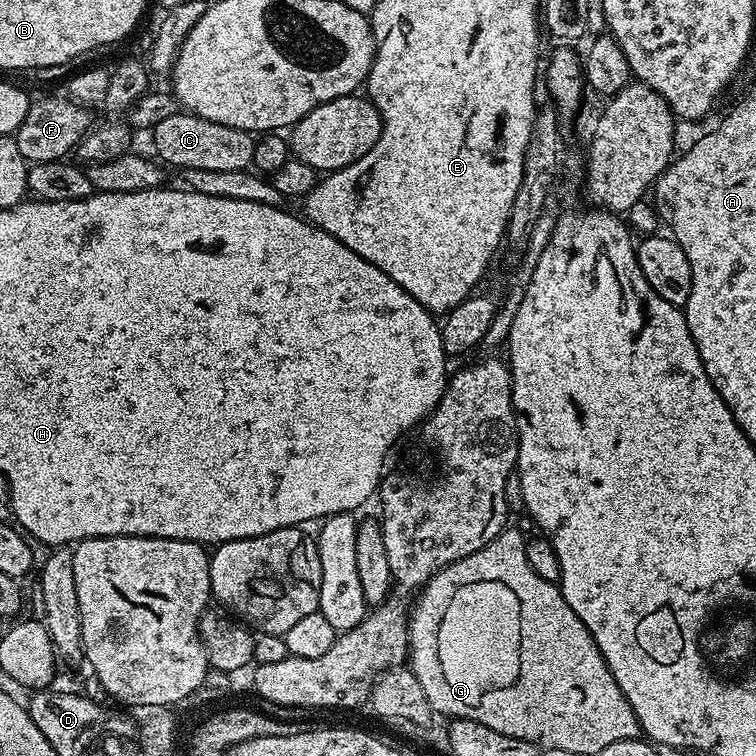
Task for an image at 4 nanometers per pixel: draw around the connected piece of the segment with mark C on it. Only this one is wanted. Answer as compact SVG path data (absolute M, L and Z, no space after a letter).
M177 110L170 114L170 118L162 118L162 122L151 129L150 135L156 147L155 155L165 165L173 164L177 170L248 170L253 167L256 144L253 133L243 132L234 126L222 126L190 112Z

